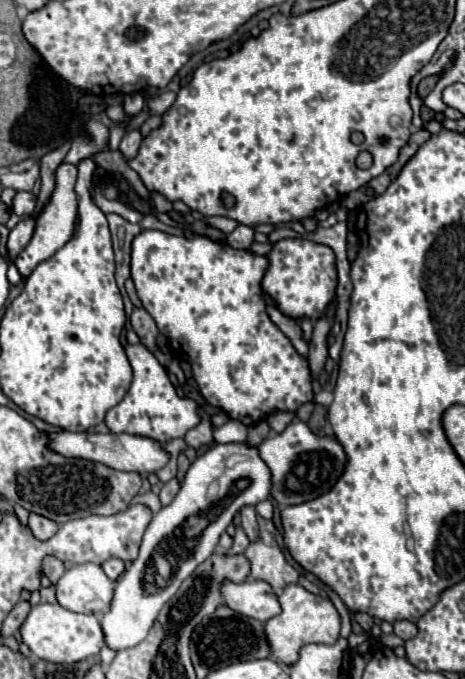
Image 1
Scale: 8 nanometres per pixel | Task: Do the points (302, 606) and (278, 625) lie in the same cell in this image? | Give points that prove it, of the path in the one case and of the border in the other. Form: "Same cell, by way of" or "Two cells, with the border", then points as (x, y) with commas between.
Same cell, by way of (292, 623)

